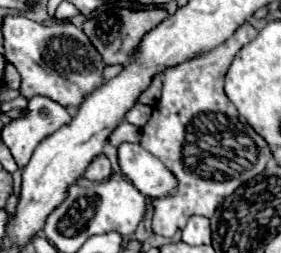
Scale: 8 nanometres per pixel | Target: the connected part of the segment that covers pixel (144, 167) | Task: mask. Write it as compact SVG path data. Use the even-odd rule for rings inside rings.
M124 142L118 146L118 164L122 174L148 198L160 198L176 190L176 178L164 170L158 158L152 158L140 144Z

